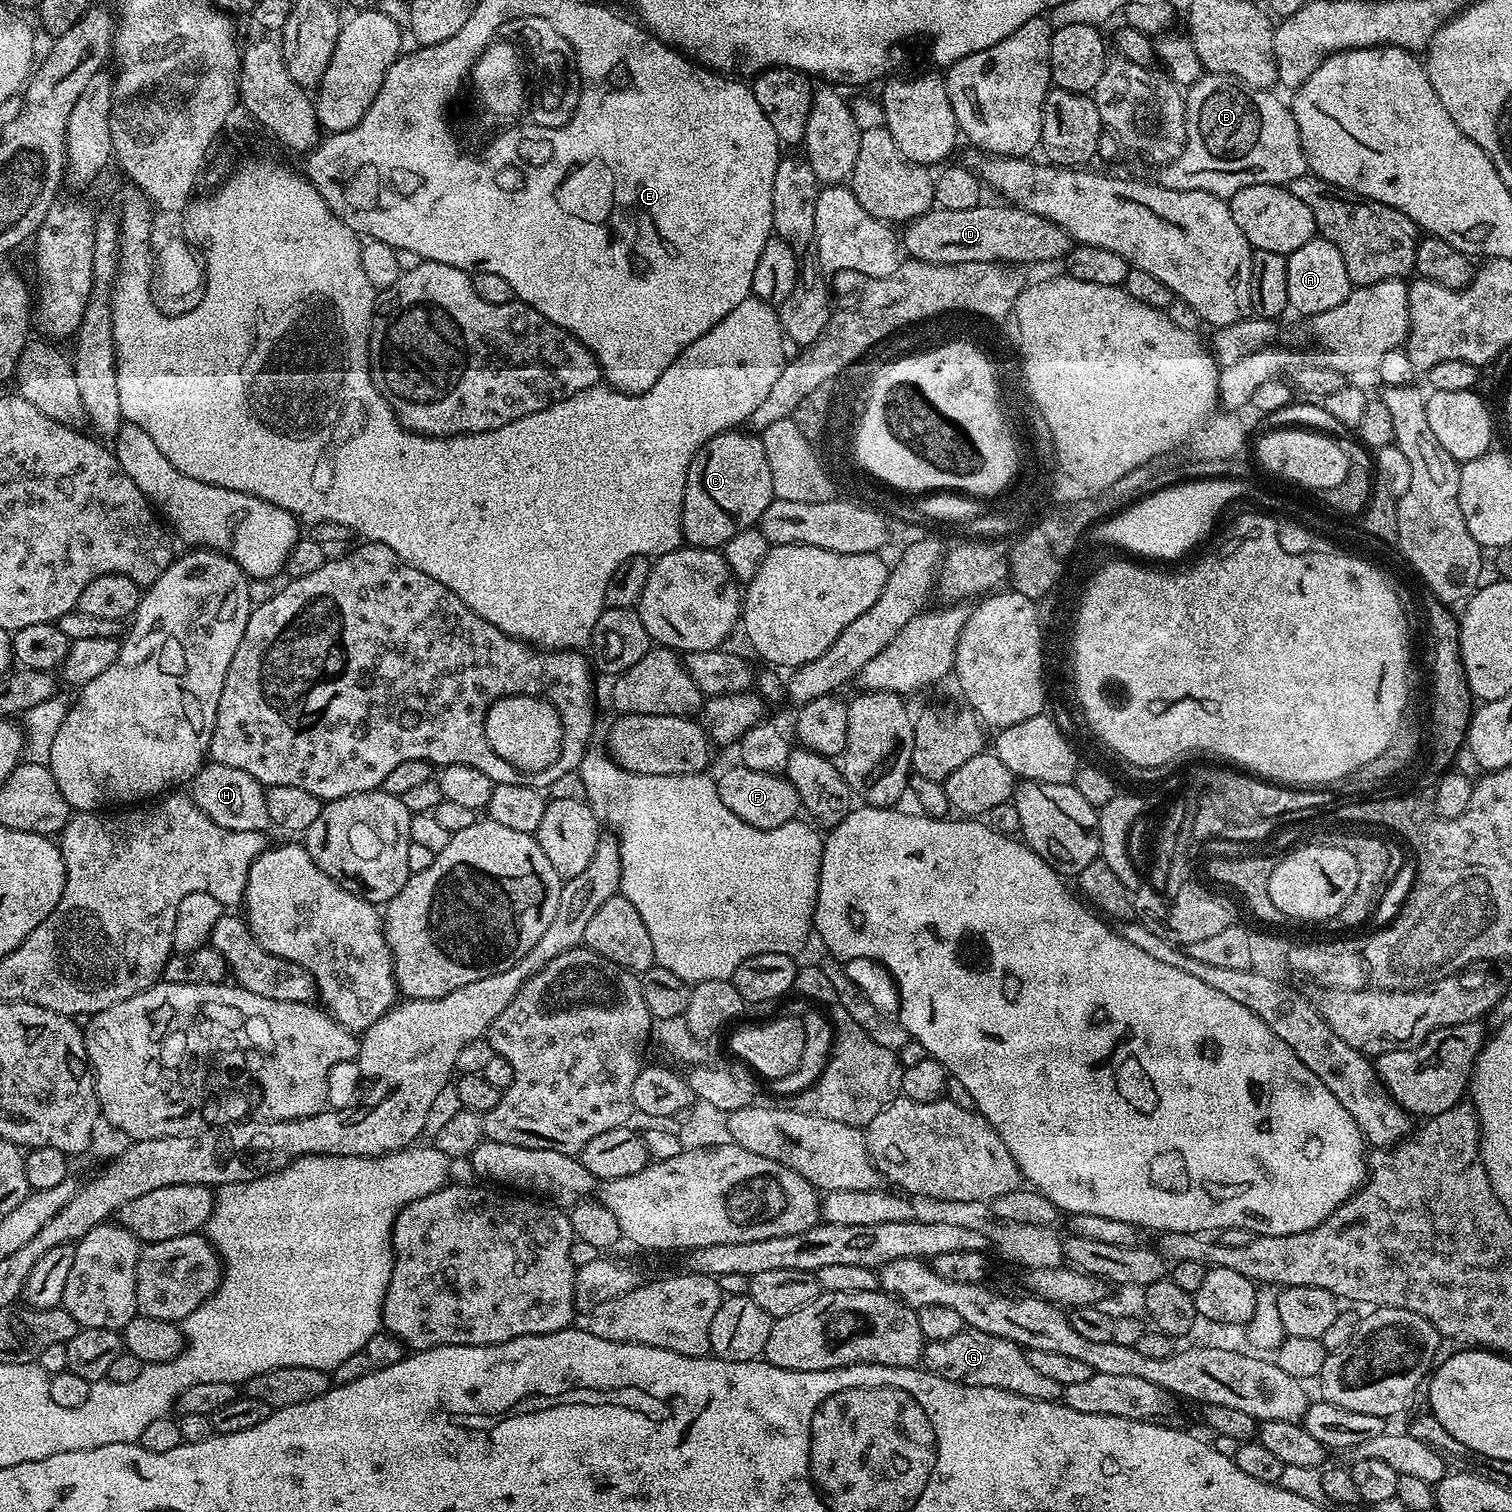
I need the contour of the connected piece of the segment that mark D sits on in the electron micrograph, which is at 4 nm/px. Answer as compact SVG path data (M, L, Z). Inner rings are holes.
M982 202L977 208L970 210L946 210L939 206L918 218L909 220L902 232L902 248L914 260L927 264L965 264L966 262L1001 263L1005 266L1024 264L1048 264L1051 260L1063 261L1068 251L1074 246L1072 237L1054 222L1042 218L1038 214L1030 214L1024 208L1009 206L1007 203L988 204Z

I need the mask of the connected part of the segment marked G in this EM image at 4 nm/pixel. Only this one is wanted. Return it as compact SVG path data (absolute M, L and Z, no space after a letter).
M968 1328L954 1334L954 1338L946 1338L946 1342L927 1341L922 1364L927 1371L933 1372L936 1376L966 1386L1001 1388L1031 1400L1056 1402L1064 1395L1064 1385L1050 1382L1050 1378L1042 1378L1042 1374L1038 1374L1038 1370L1030 1366L1027 1351L1019 1344L1006 1338L998 1338L994 1334L979 1332L977 1328Z

